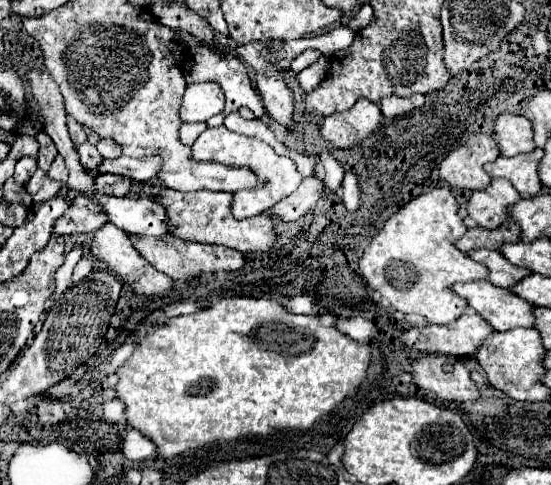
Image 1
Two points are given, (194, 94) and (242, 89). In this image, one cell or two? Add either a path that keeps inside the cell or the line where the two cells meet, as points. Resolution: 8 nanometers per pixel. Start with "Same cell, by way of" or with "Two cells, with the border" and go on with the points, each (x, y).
Two cells, with the border (186, 84), (202, 83), (207, 80), (212, 80), (213, 82), (220, 84), (223, 91), (225, 92), (226, 97), (225, 109), (222, 112)

